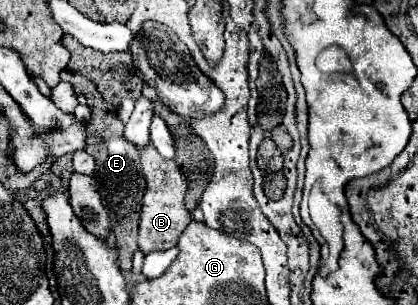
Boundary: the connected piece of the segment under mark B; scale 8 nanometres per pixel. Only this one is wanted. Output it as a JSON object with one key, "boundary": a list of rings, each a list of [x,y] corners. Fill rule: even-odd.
{"boundary":[[[150,143],[146,149],[140,149],[140,163],[142,171],[146,177],[146,191],[144,191],[144,201],[142,201],[142,211],[140,211],[140,229],[138,229],[138,245],[144,253],[150,251],[164,251],[170,247],[176,247],[178,237],[182,231],[188,227],[192,221],[186,205],[184,205],[184,195],[188,189],[188,181],[178,169],[174,159],[164,159]]]}

